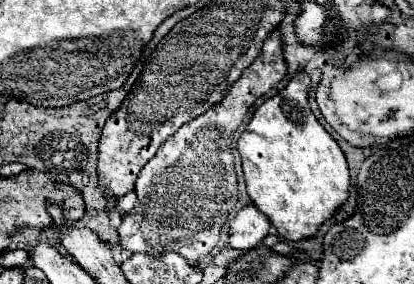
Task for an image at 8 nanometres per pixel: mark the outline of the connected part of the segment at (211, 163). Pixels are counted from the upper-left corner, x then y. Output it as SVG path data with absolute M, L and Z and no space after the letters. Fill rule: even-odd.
M275 28L265 40L261 54L249 68L245 68L223 100L183 124L181 130L159 146L157 154L145 164L137 178L135 208L123 216L119 226L121 244L129 252L143 252L151 256L177 252L185 256L189 264L199 264L199 260L213 250L231 208L237 204L237 176L231 148L233 134L253 102L281 82L285 74L287 64L283 56L283 42Z

